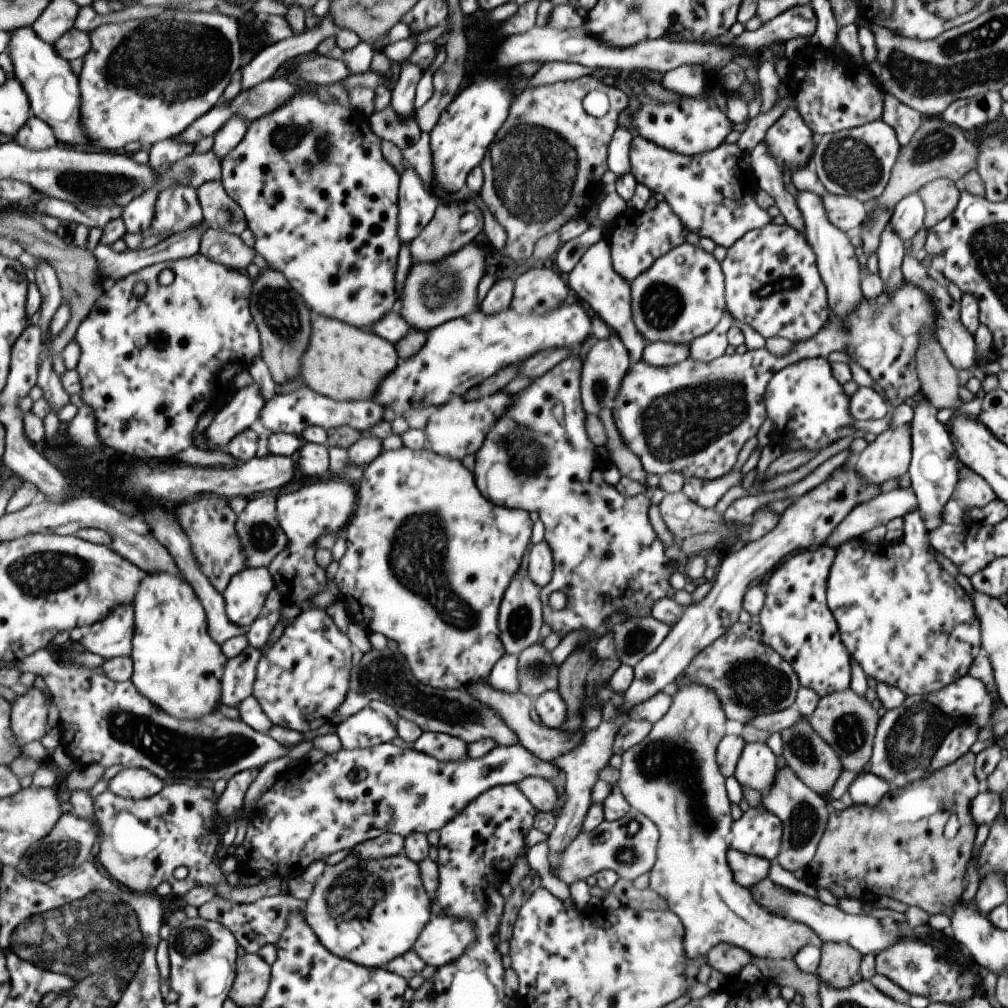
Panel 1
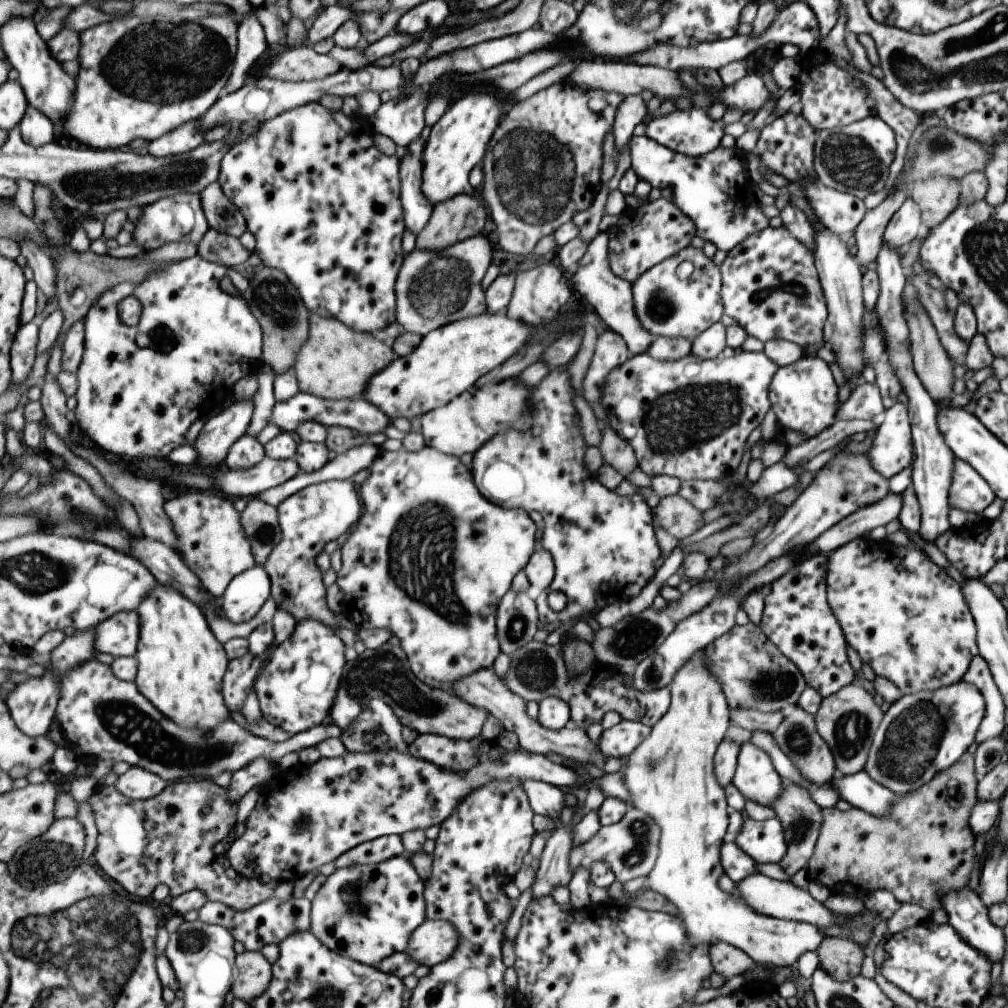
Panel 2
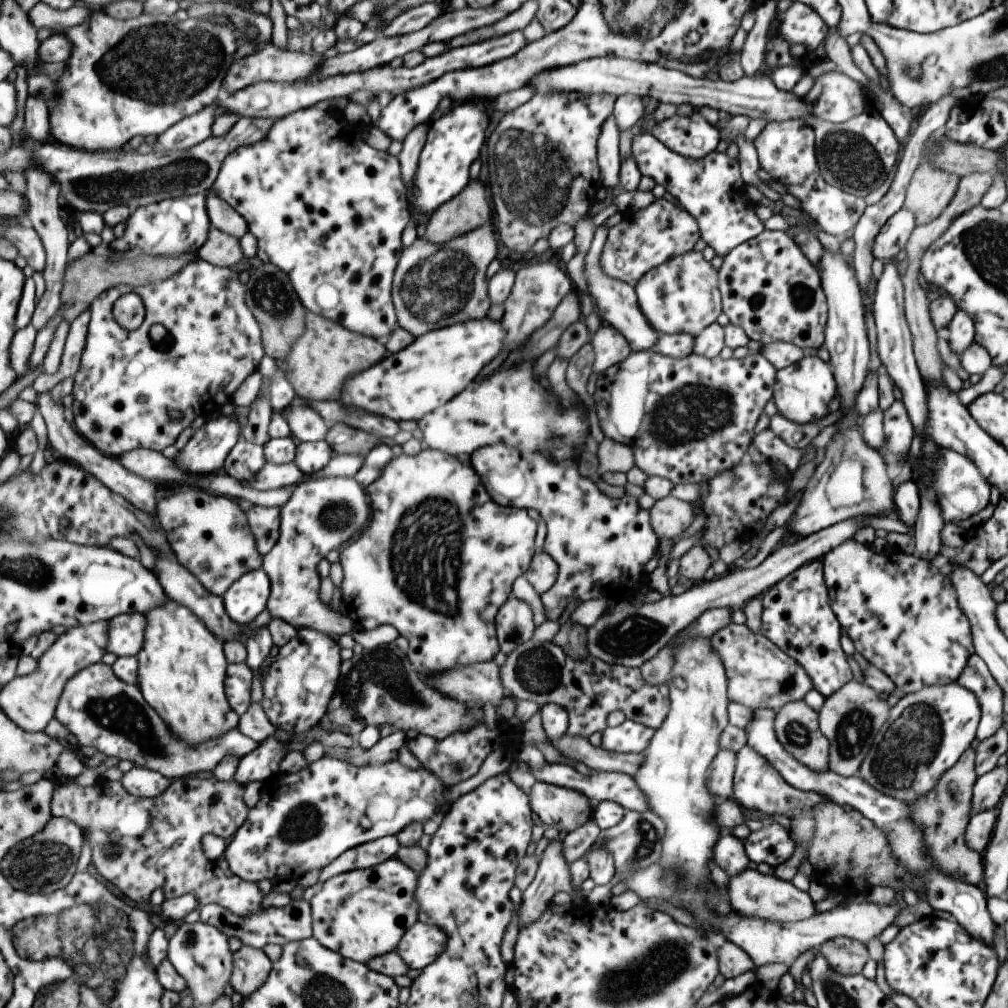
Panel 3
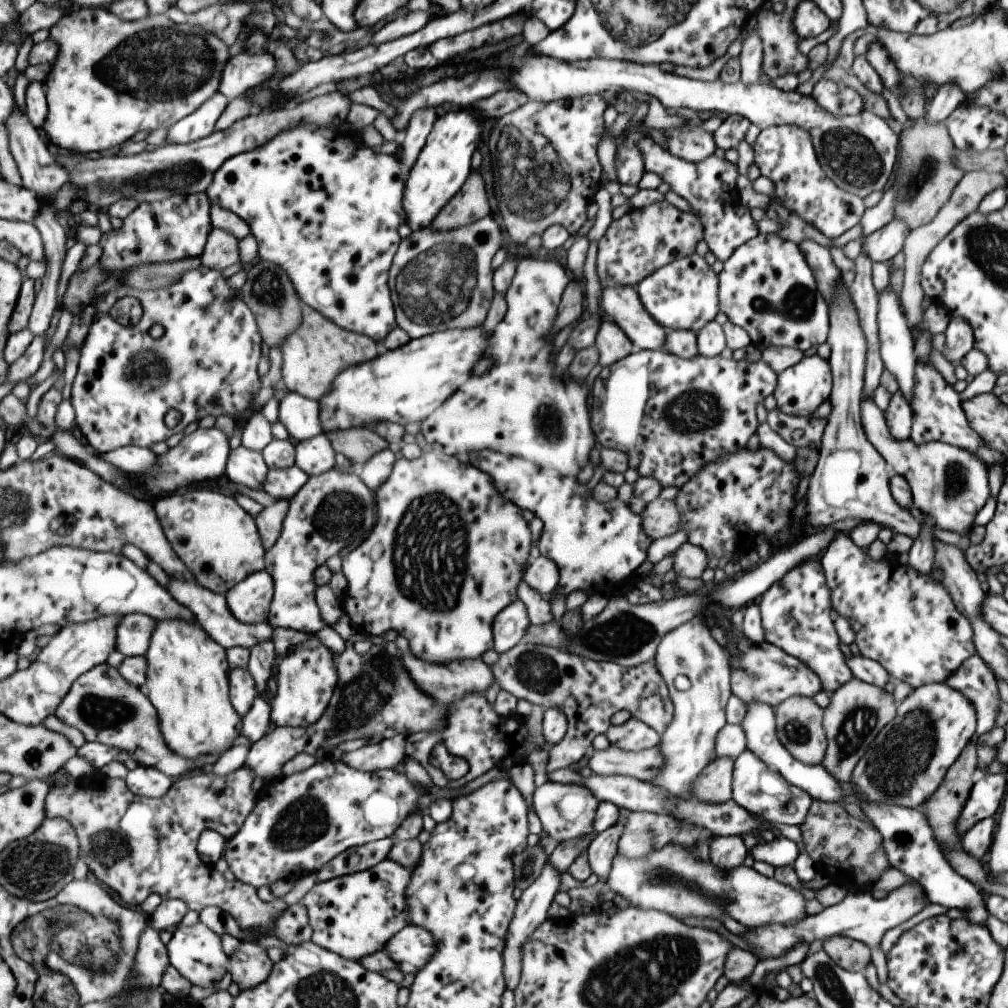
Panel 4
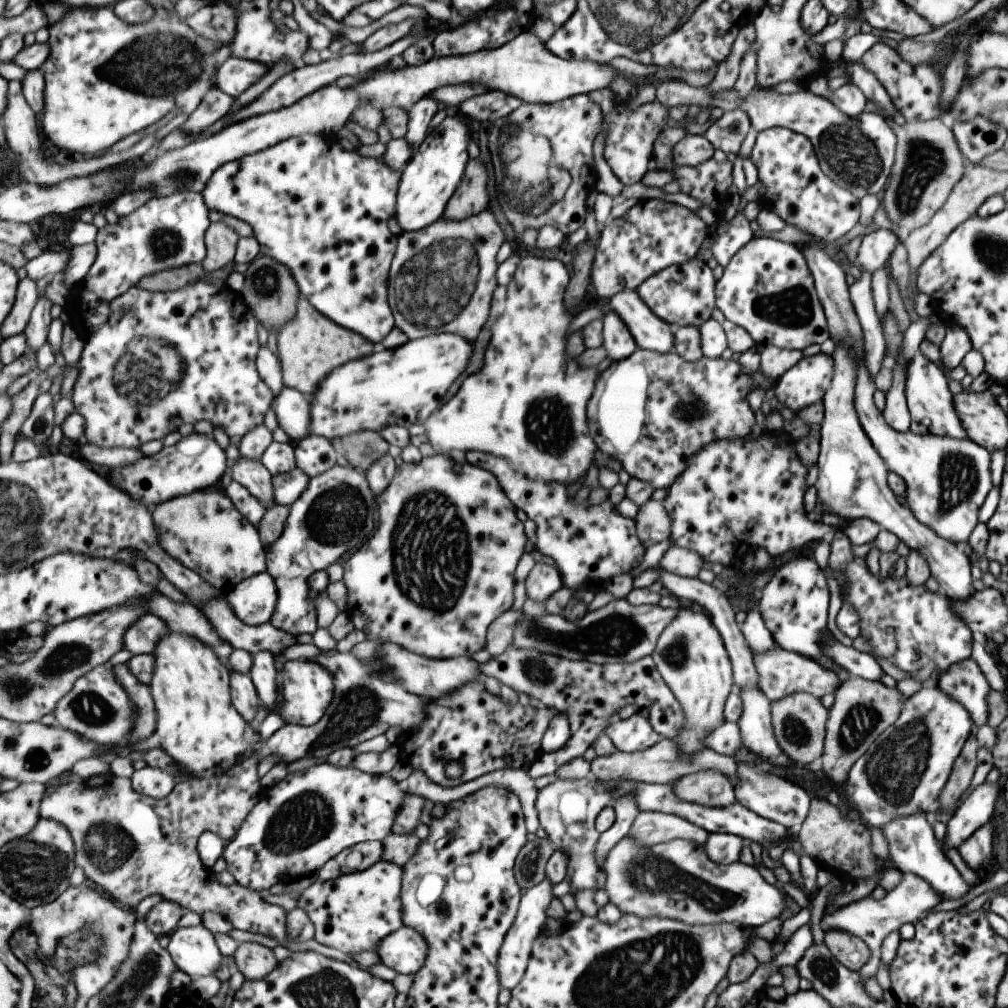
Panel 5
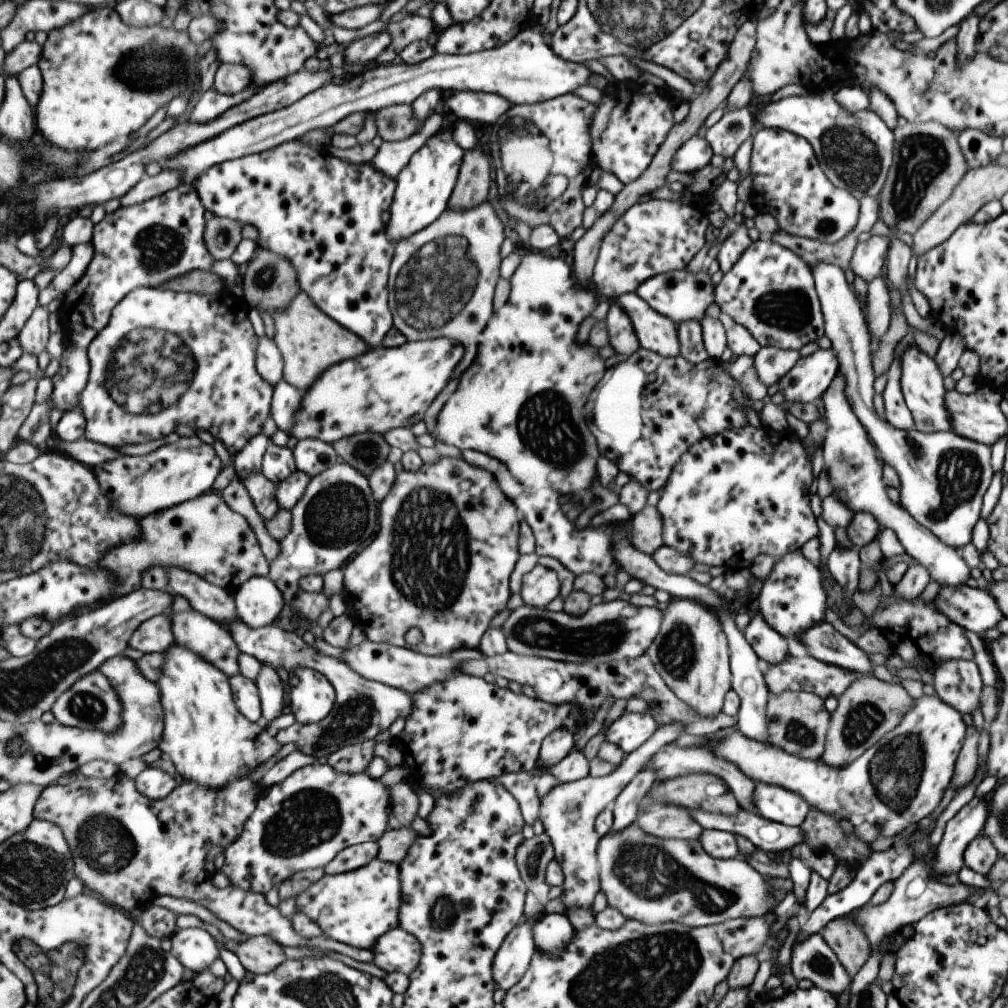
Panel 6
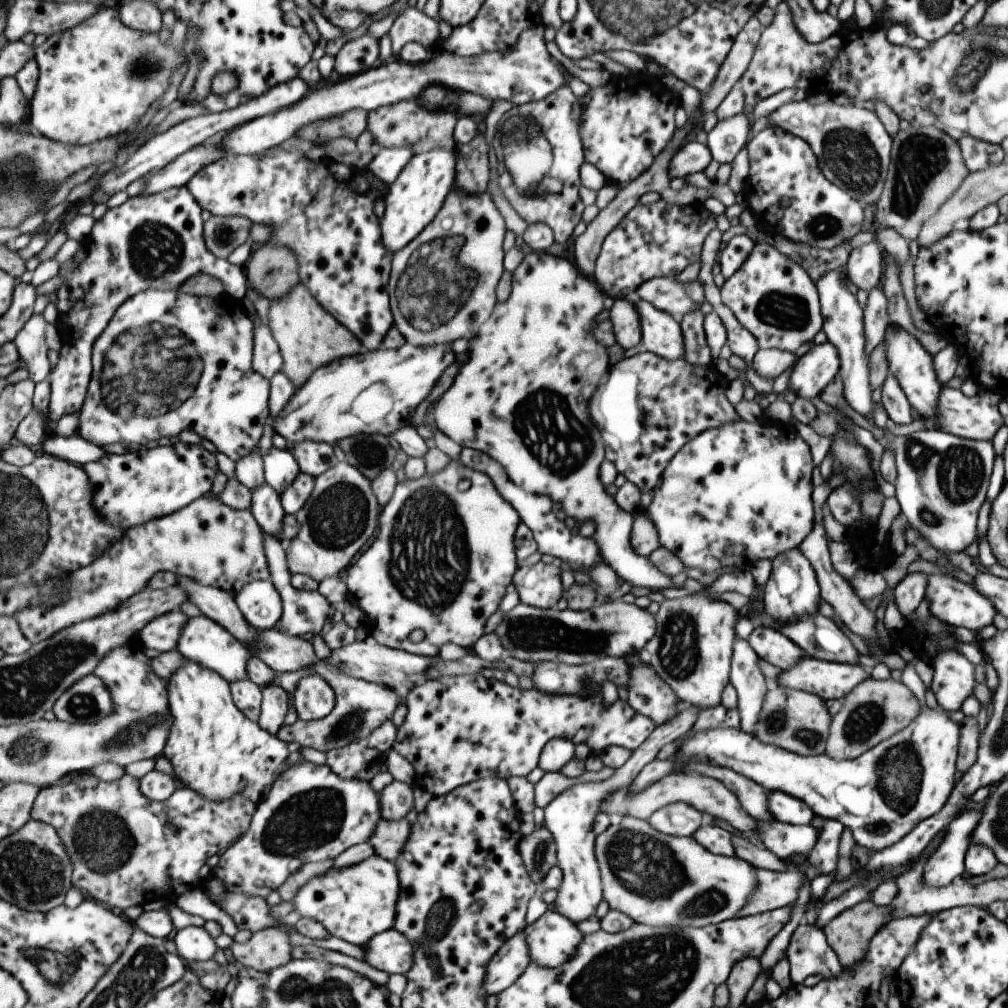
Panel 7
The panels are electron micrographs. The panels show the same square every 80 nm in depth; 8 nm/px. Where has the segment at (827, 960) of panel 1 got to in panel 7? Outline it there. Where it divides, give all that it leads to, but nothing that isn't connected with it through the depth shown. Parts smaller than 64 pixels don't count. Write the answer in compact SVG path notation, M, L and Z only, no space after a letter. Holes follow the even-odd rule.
M865 900L865 902L859 902L847 910L843 910L841 914L837 914L835 918L821 928L827 945L833 950L842 968L851 970L853 966L863 962L863 956L867 954L869 940L889 918L889 912L891 912L891 906L875 906L873 902Z

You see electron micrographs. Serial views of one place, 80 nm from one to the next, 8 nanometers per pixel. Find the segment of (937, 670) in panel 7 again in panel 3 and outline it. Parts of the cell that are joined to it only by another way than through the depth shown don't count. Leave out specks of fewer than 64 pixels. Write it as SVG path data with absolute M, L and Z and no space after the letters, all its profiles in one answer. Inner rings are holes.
M973 653L954 682L965 690L969 690L979 703L980 717L976 726L976 739L982 741L991 736L1002 726L1001 701L1003 692L993 680L985 663Z

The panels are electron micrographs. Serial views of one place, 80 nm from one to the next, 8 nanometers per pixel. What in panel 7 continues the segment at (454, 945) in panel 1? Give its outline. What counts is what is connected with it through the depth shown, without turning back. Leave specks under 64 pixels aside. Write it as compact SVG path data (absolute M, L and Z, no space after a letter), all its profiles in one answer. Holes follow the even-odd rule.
M393 928L373 938L367 946L362 947L367 952L367 963L390 974L409 973L415 962L416 947L405 934Z

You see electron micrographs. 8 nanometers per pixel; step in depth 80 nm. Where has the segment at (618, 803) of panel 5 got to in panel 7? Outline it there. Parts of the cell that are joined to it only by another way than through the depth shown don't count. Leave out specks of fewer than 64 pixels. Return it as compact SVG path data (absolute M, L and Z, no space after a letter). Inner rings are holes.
M926 706L926 709L919 708L919 714L905 726L905 728L901 728L901 730L897 730L895 734L891 734L889 738L885 738L885 740L881 740L879 744L875 744L873 748L867 750L864 754L857 756L857 758L853 760L833 760L828 759L824 753L819 756L800 756L783 748L779 748L774 745L763 744L763 742L759 742L757 738L754 738L750 734L745 734L745 732L741 732L741 730L737 728L713 728L713 730L705 730L705 732L697 732L697 730L689 730L685 736L679 739L677 742L677 748L672 757L667 758L667 760L657 760L654 759L652 762L649 762L641 768L641 771L633 778L633 781L626 787L629 790L625 790L625 794L631 794L631 792L643 792L647 786L653 784L653 782L658 782L661 778L664 778L666 775L670 773L675 773L675 770L681 770L681 766L683 766L683 762L685 760L697 760L697 762L705 762L705 764L713 764L713 766L721 766L721 768L729 768L729 770L733 770L733 772L737 772L740 776L759 784L765 791L767 790L777 790L787 794L788 796L793 796L793 798L797 798L801 800L812 812L814 816L819 816L823 819L832 819L836 822L839 822L843 827L849 828L851 834L853 835L853 840L855 844L865 848L869 851L879 851L883 848L891 846L891 844L896 844L905 834L909 833L909 830L917 824L917 822L921 822L921 820L925 820L925 818L930 818L933 814L936 814L941 810L941 806L945 805L951 790L953 789L955 782L955 762L956 755L958 752L959 746L959 724L957 722L951 721L947 715L947 711L944 712L936 712L933 709Z

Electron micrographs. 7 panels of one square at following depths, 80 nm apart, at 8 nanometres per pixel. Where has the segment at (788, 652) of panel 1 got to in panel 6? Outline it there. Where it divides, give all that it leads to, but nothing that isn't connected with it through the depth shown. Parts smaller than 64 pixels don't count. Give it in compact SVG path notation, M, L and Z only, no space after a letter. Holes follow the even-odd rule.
M799 549L776 558L768 575L761 580L762 589L757 595L759 616L783 638L798 641L805 629L824 620L823 612L829 607L820 574Z

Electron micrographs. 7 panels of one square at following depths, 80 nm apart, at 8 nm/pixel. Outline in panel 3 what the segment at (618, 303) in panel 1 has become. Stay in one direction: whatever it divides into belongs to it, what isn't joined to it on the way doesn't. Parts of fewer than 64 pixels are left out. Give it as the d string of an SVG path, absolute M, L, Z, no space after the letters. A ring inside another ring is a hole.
M605 223L595 228L591 247L585 258L586 290L593 296L593 302L599 310L604 324L615 327L620 331L635 352L652 349L661 334L649 324L645 314L641 312L635 288L629 286L628 283L609 278L601 266L600 258L602 257L604 246L607 244L607 232L608 228Z

